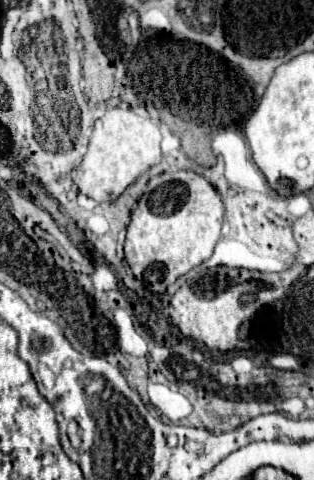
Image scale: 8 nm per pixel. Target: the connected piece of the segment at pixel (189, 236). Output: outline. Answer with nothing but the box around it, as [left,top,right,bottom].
[125,172,223,292]

